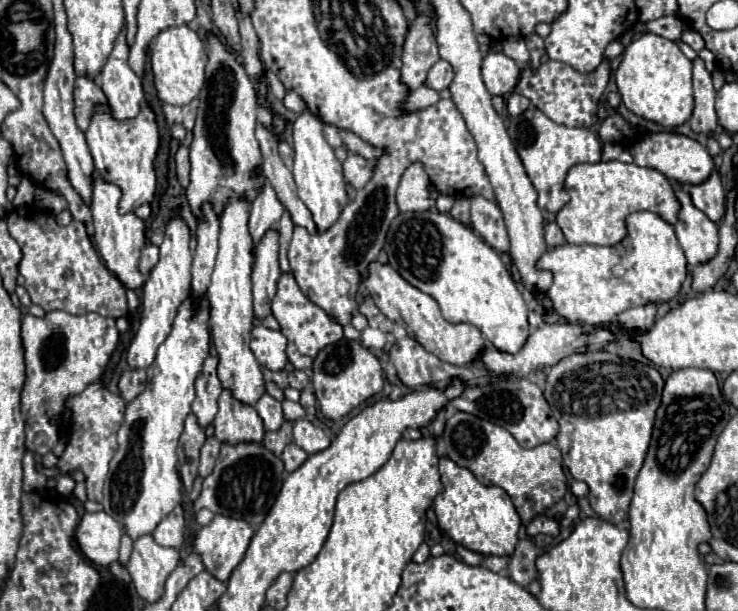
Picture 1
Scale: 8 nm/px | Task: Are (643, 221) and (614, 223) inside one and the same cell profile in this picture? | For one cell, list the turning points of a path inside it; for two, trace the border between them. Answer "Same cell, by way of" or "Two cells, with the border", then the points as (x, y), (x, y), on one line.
Two cells, with the border (629, 225), (625, 223), (626, 218), (634, 212), (644, 210), (656, 212), (666, 222), (674, 225)

